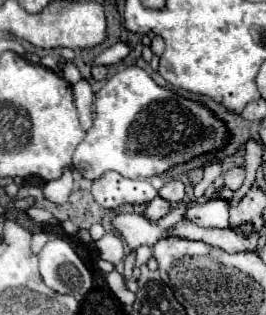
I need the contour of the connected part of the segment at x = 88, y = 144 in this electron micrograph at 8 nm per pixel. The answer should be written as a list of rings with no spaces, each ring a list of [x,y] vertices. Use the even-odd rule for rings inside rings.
[[[138,65],[122,69],[104,83],[94,97],[94,113],[92,129],[74,153],[74,167],[86,179],[106,171],[118,171],[128,179],[148,179],[198,155],[220,151],[230,139],[226,123],[214,111],[160,87]]]

